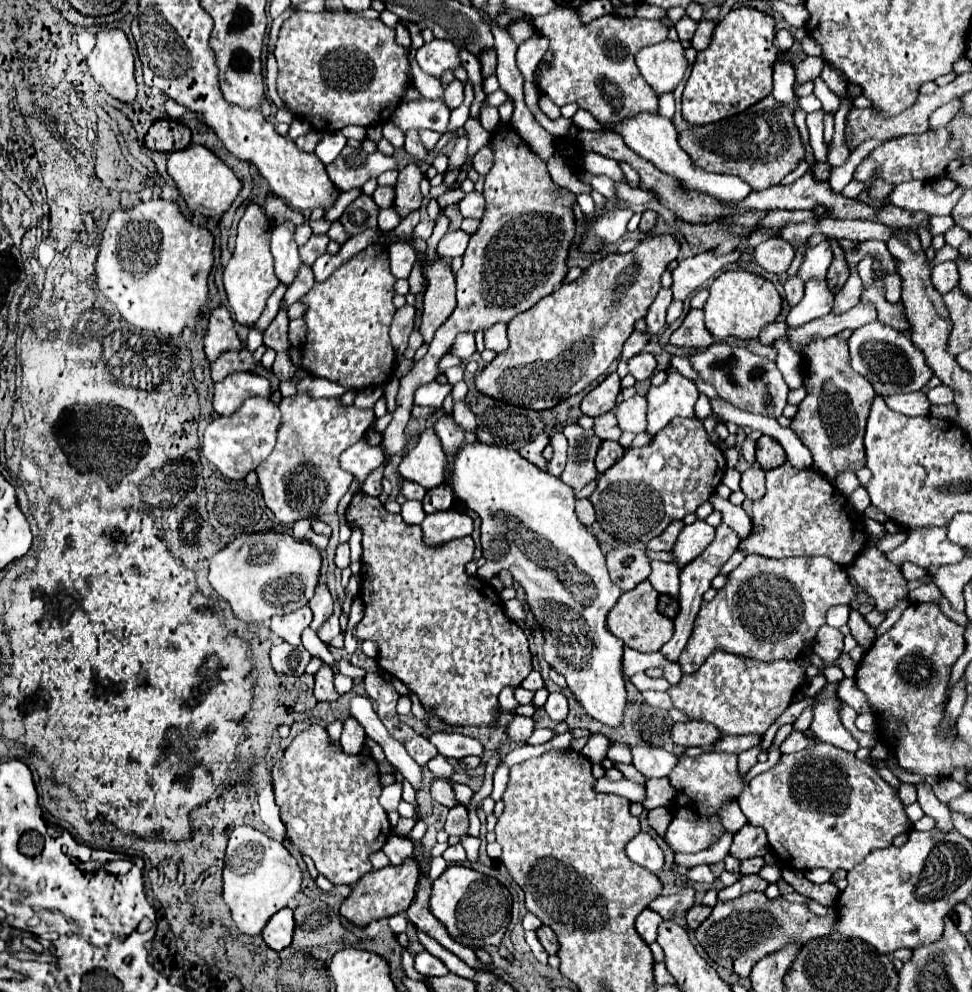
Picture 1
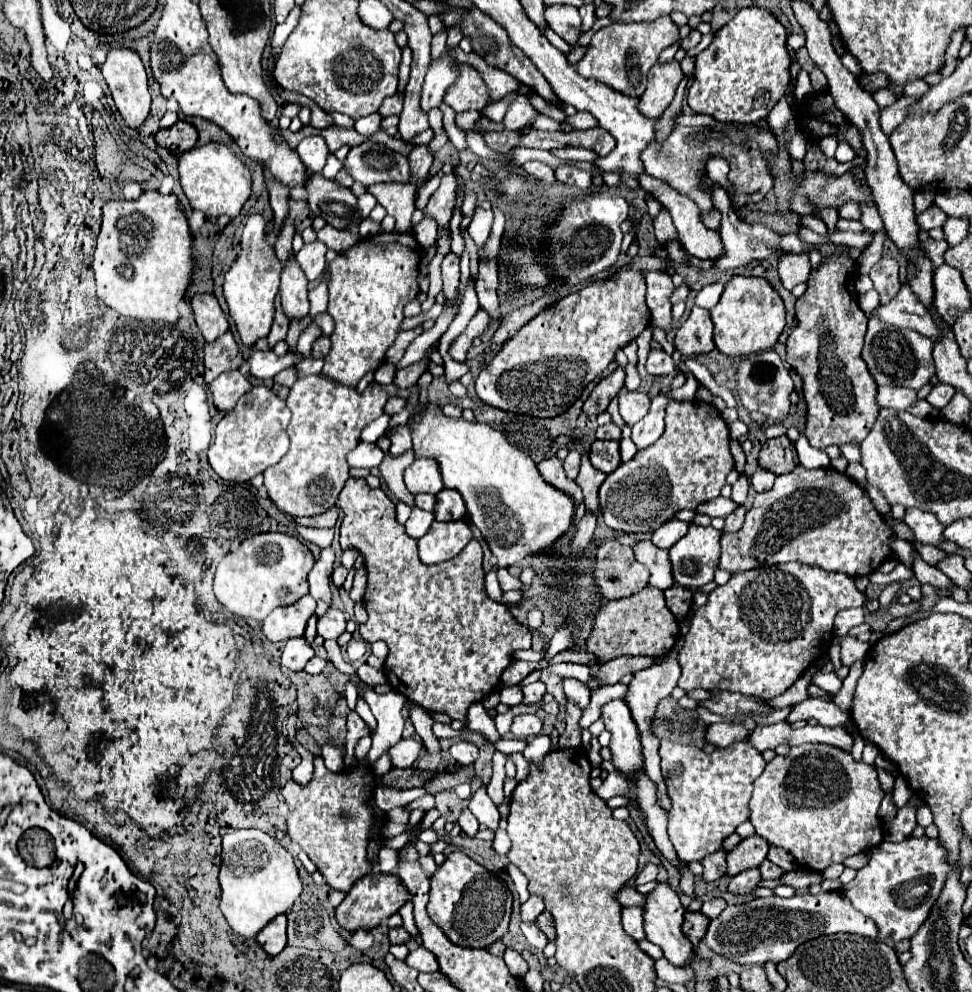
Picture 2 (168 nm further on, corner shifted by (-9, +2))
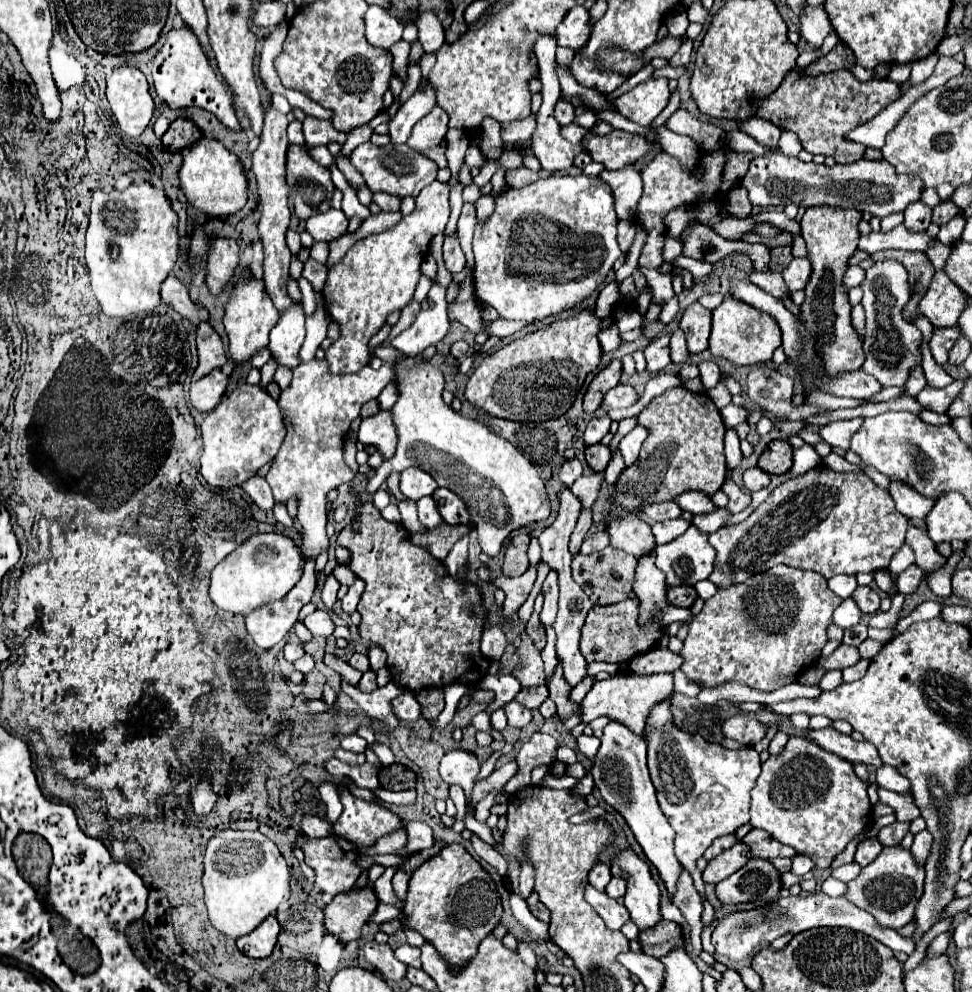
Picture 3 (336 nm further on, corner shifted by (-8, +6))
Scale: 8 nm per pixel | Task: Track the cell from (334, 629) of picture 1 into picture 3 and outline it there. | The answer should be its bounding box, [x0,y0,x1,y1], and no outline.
[303,610,335,638]

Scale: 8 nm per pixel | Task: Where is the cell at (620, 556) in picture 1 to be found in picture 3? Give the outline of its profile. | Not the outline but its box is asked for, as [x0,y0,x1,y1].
[571,546,637,606]

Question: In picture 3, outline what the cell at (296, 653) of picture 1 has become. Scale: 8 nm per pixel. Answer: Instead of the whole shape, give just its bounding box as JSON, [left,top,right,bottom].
[283,642,305,662]

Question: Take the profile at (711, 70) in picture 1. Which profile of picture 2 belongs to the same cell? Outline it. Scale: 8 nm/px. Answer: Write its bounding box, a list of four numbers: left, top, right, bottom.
[688,6,792,124]

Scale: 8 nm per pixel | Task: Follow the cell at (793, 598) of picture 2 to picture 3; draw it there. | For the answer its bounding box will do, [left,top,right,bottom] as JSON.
[681,564,843,692]

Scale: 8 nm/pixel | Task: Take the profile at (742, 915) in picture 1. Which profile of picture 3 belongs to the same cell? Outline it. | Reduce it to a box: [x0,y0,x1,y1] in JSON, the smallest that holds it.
[713,892,915,962]

